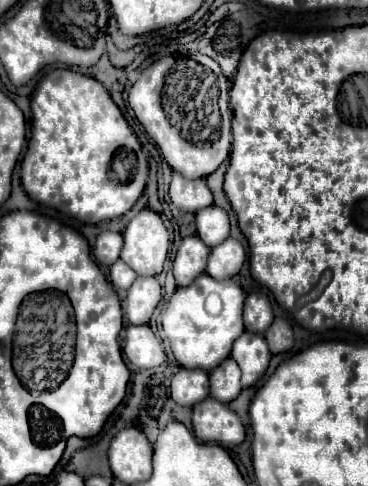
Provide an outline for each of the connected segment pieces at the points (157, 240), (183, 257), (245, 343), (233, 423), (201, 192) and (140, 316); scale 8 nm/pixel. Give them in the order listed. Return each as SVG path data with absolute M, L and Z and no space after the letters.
M143 208L125 228L123 232L123 250L121 250L121 260L129 264L139 276L157 276L163 270L163 264L167 260L169 252L169 232L161 220L161 216L149 208Z
M189 236L181 240L173 260L173 276L177 280L177 286L187 286L205 272L209 252L211 248L205 246L199 236Z
M243 332L233 344L231 358L239 364L239 368L243 372L241 386L249 388L265 374L269 360L271 360L271 352L261 334Z
M207 398L193 406L193 432L201 442L215 442L225 448L245 440L241 418L215 398Z
M173 172L169 196L171 196L171 202L185 212L197 212L213 204L213 194L207 188L203 178L187 180L179 172Z
M137 278L127 290L115 288L129 324L149 324L153 310L161 302L161 286L157 278Z

